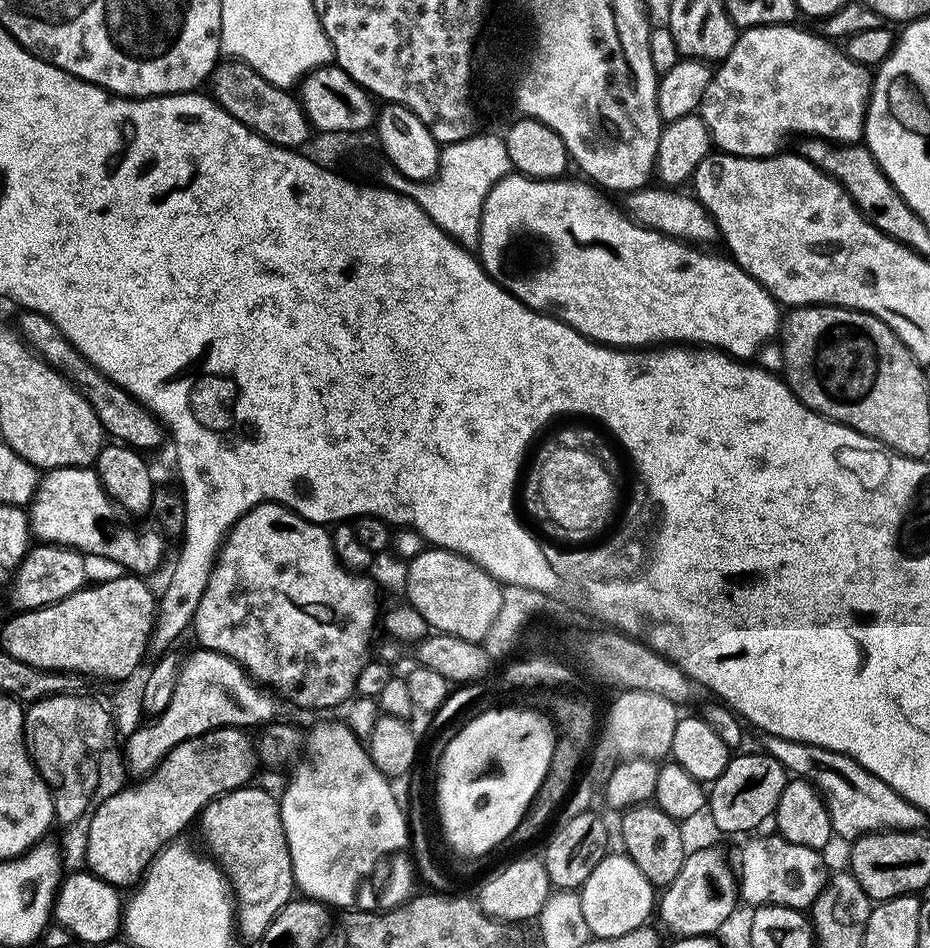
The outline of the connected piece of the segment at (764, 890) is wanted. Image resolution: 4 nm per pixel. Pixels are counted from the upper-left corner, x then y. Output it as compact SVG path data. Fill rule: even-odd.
M776 834L773 835L773 840L756 840L760 838L752 838L747 841L748 845L745 846L744 849L740 852L740 868L738 864L738 896L741 901L745 905L748 905L754 909L760 909L764 907L788 907L788 908L797 908L801 910L811 909L812 905L816 903L816 900L819 896L822 895L825 888L828 887L828 882L830 879L830 871L828 872L828 868L824 865L824 856L819 852L815 852L814 850L810 850L804 846L794 846L790 842L786 842L784 837Z

